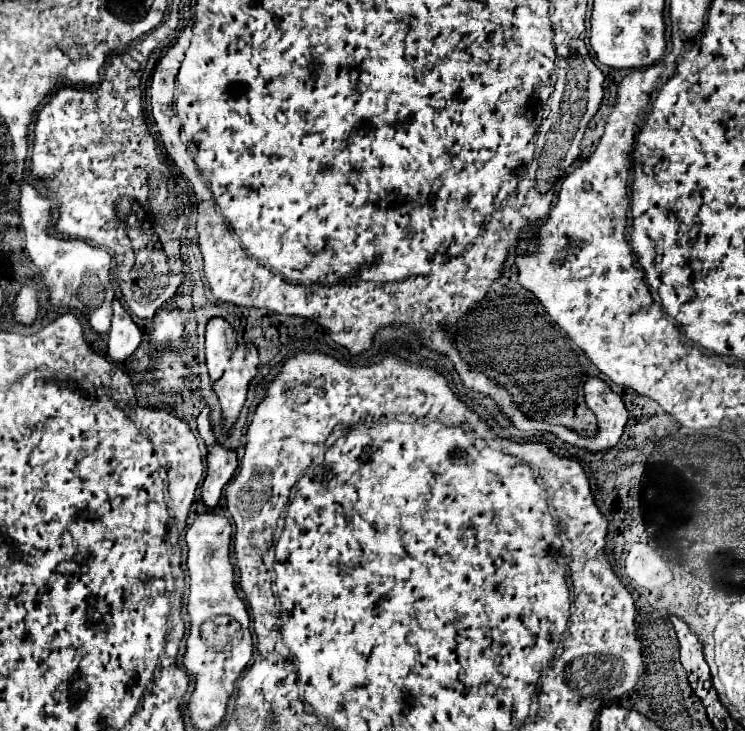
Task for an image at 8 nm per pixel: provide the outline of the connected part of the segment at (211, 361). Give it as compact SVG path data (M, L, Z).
M223 318L209 320L205 334L205 356L207 356L211 382L217 382L223 376L225 364L229 362L231 352L235 348L237 348L237 340L233 326Z

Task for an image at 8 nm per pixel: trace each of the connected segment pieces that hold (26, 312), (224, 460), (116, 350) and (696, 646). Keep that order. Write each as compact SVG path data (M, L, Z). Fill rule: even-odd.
M33 278L29 286L23 286L15 298L15 320L21 324L31 324L37 316L37 280Z
M207 406L203 408L203 412L197 418L197 426L199 426L199 434L207 446L207 478L201 488L201 500L207 508L213 510L219 506L223 488L237 470L237 454L217 444L213 430L211 430Z
M113 304L113 324L109 330L109 342L107 342L107 354L111 356L113 362L123 362L127 360L139 346L141 342L141 330L133 322L131 314L119 304Z
M671 616L671 622L675 626L679 644L681 644L681 664L687 670L689 684L695 690L695 694L703 700L703 704L709 706L719 706L717 704L717 692L711 684L711 674L709 666L703 658L703 644L695 636L695 632L677 616Z

